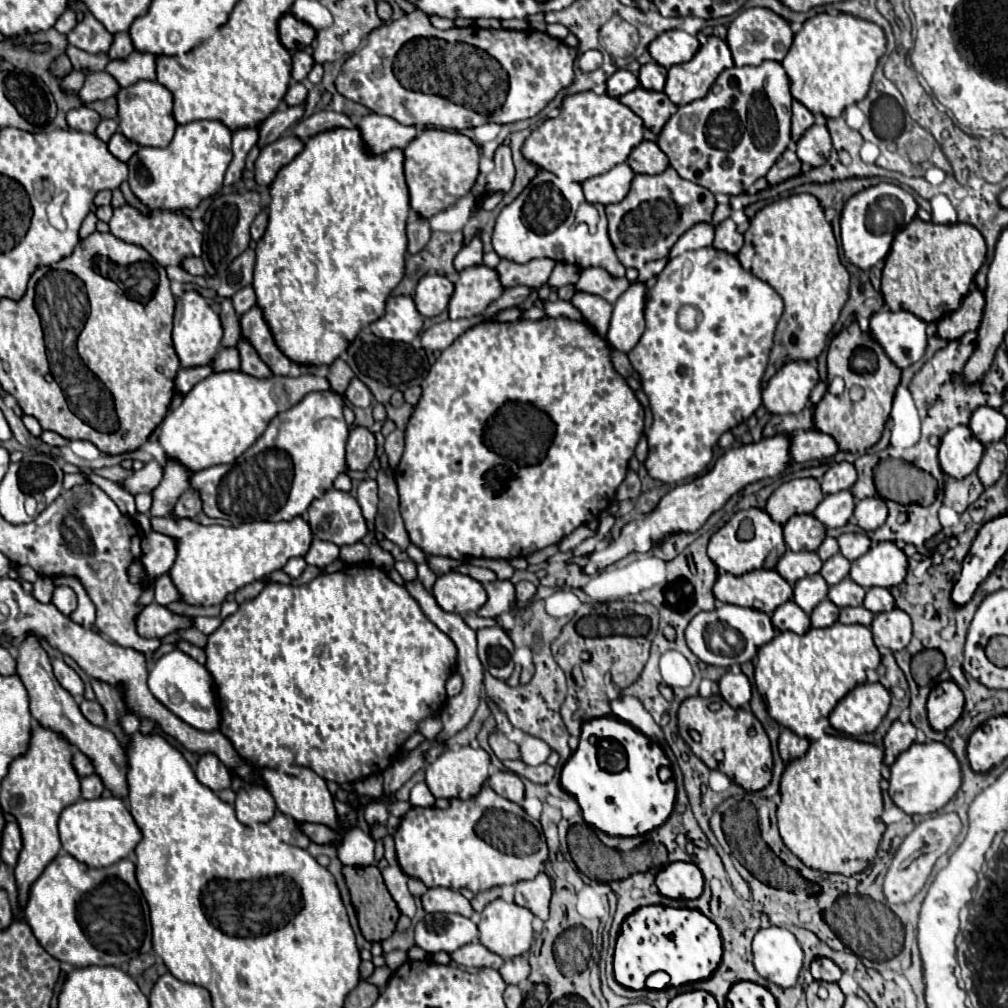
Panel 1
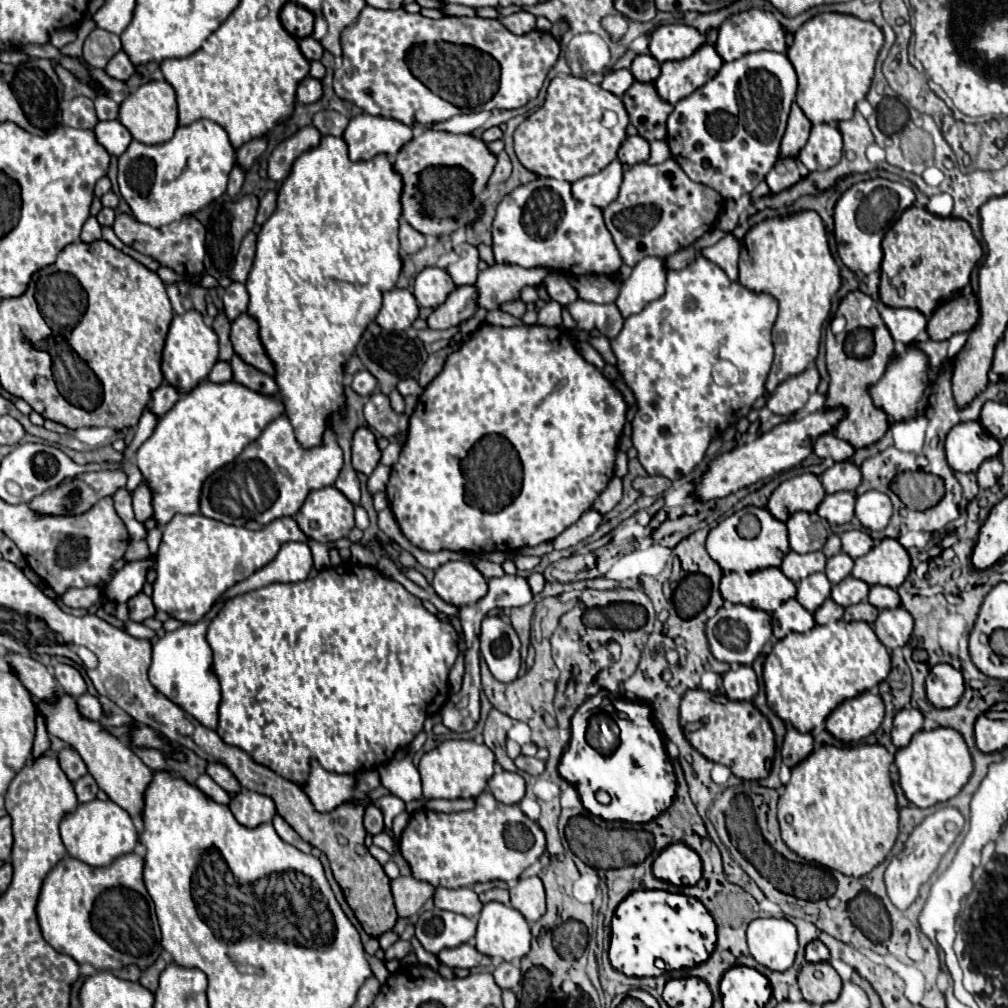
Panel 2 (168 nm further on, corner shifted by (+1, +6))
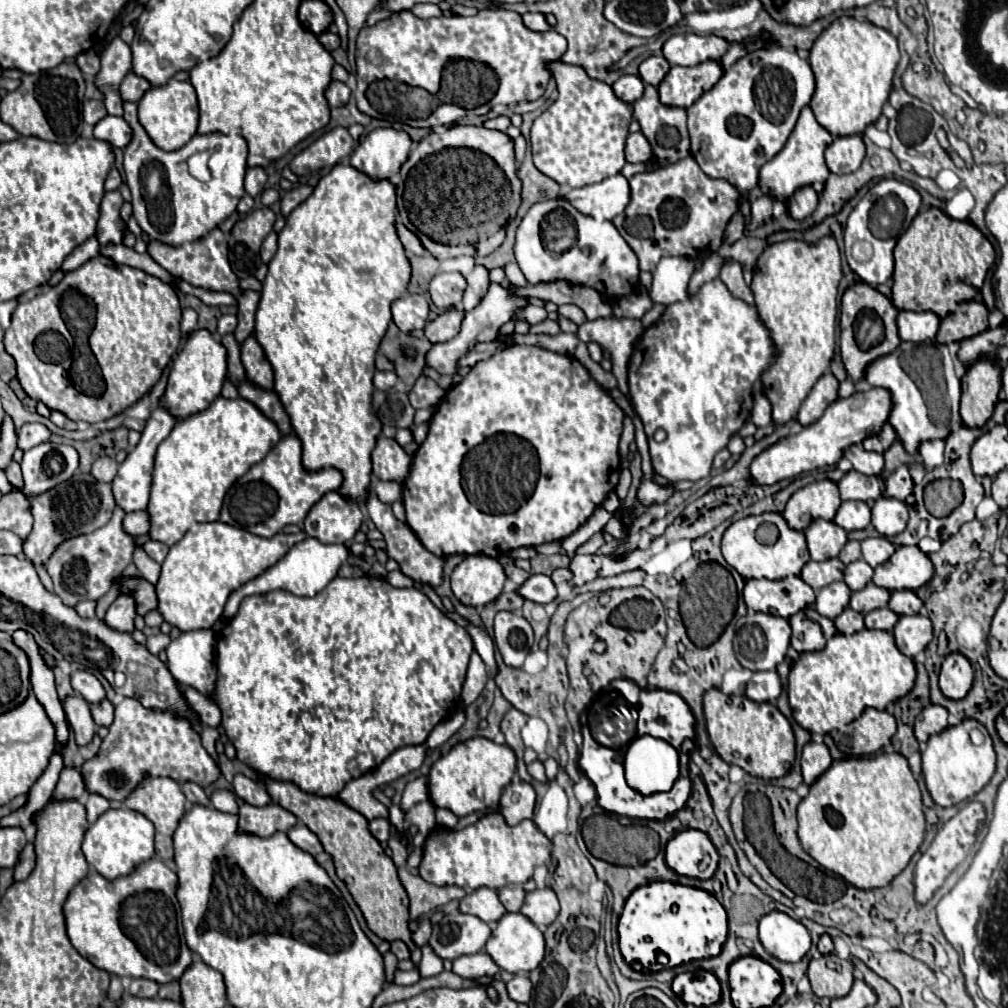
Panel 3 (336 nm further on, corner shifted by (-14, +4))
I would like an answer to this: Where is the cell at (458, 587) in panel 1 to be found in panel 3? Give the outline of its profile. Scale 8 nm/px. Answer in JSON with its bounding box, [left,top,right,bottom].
[451,555,505,607]

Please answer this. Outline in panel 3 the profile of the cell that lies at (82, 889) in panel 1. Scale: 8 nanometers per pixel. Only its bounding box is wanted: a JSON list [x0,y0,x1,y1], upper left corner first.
[65,859,193,985]

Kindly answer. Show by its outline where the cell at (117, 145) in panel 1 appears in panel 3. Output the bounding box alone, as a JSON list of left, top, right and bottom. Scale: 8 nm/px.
[93,115,131,149]

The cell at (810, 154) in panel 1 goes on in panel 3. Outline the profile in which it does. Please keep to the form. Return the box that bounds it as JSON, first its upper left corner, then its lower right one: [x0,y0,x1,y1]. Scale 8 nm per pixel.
[825,135,865,175]

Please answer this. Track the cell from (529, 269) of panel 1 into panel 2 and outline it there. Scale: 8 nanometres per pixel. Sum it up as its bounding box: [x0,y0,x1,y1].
[476,263,548,309]

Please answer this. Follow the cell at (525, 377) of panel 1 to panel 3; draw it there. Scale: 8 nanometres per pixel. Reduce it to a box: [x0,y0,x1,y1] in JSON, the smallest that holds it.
[403,345,623,557]

